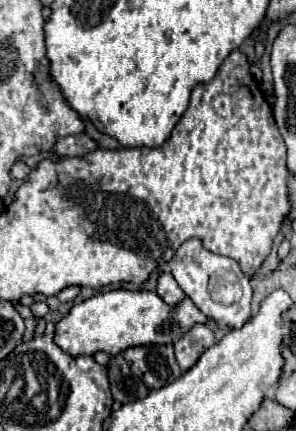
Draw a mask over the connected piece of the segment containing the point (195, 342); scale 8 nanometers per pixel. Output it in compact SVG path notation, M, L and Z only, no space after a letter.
M195 325L183 339L175 343L175 357L181 371L189 371L205 349L215 345L215 335L207 325Z

